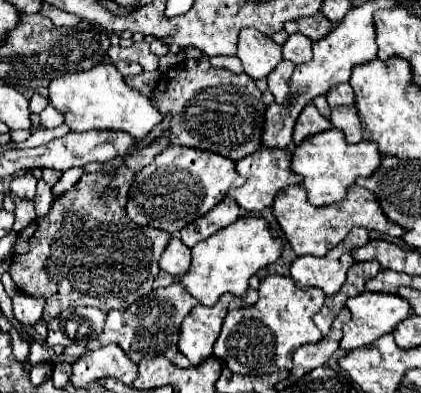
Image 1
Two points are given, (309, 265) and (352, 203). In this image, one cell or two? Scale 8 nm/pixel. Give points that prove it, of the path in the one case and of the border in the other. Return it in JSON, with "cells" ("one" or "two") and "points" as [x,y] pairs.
{"cells":"two","points":[[297,256],[326,255],[330,249],[334,249],[336,245],[344,241],[346,235],[355,228],[363,227],[369,232]]}

